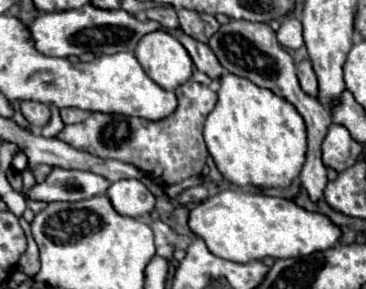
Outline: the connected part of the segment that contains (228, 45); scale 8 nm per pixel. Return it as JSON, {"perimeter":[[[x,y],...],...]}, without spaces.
{"perimeter":[[[231,20],[227,24],[221,24],[221,28],[209,38],[209,48],[215,52],[217,60],[221,62],[221,66],[227,72],[249,78],[257,86],[273,90],[277,96],[283,96],[285,100],[289,100],[297,108],[297,112],[305,118],[309,148],[307,148],[307,160],[303,164],[303,170],[301,170],[299,178],[301,178],[303,188],[309,192],[311,200],[317,202],[323,196],[323,190],[325,190],[325,184],[327,184],[325,166],[321,162],[321,142],[323,142],[323,138],[325,138],[325,134],[331,126],[331,110],[325,104],[321,104],[317,98],[311,98],[301,90],[297,74],[295,74],[293,58],[277,42],[277,36],[275,36],[271,26],[253,24],[253,22],[247,22],[247,20]]]}

